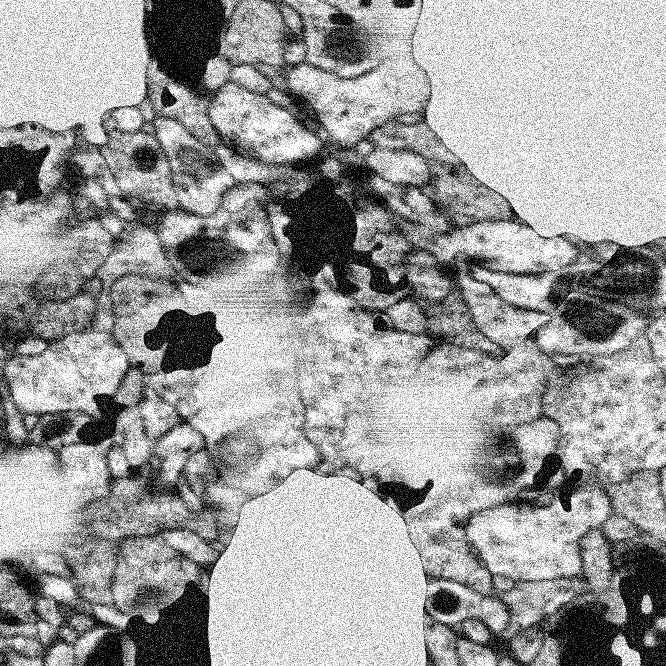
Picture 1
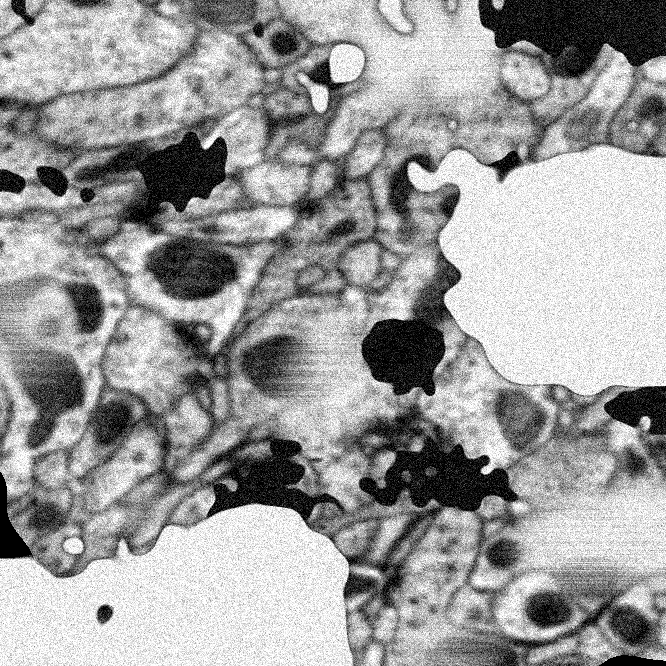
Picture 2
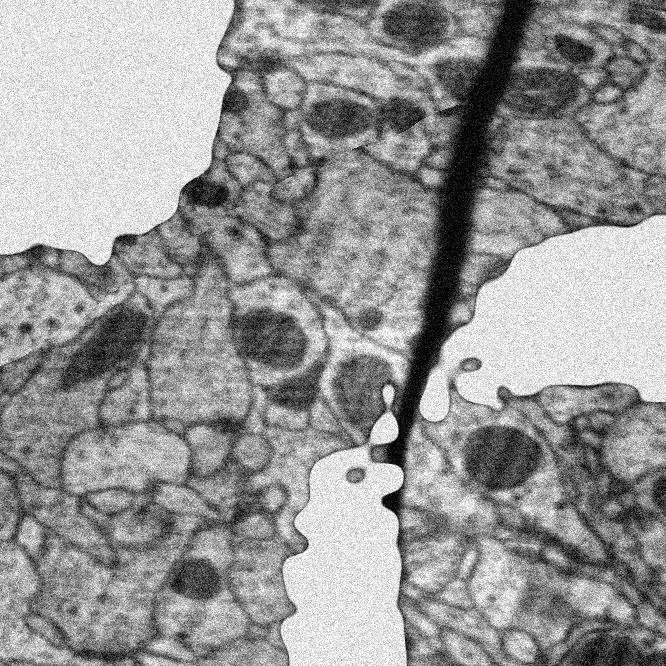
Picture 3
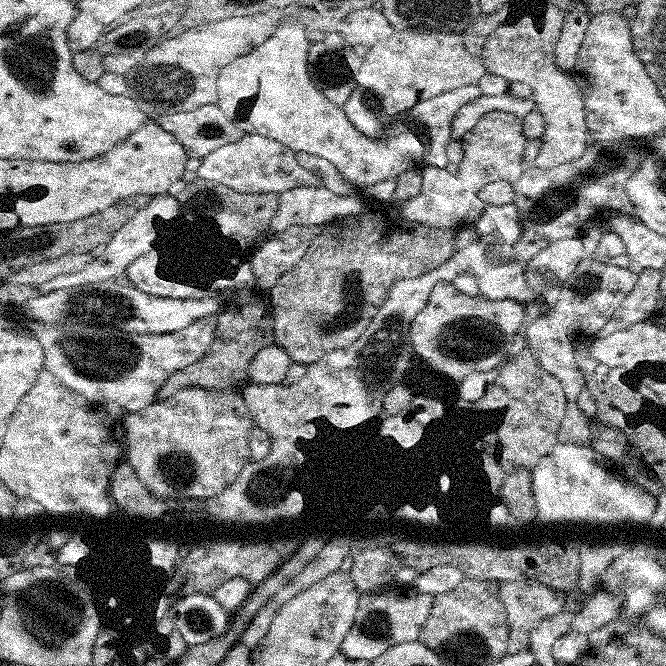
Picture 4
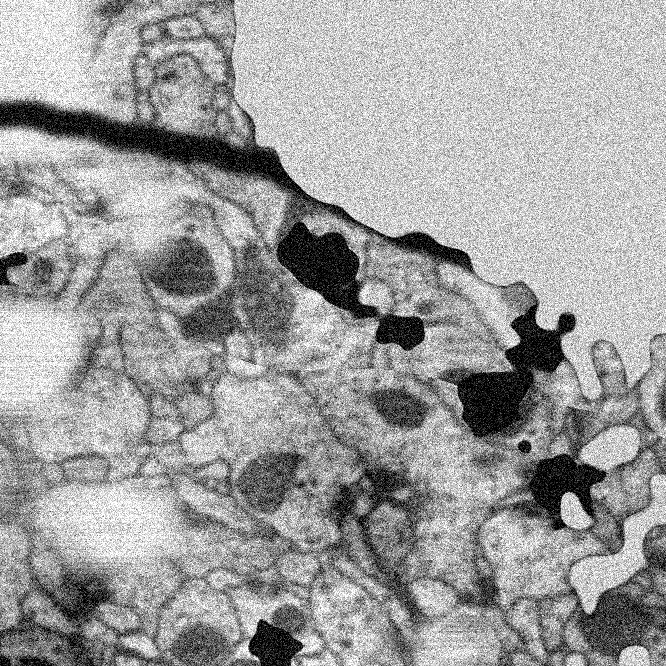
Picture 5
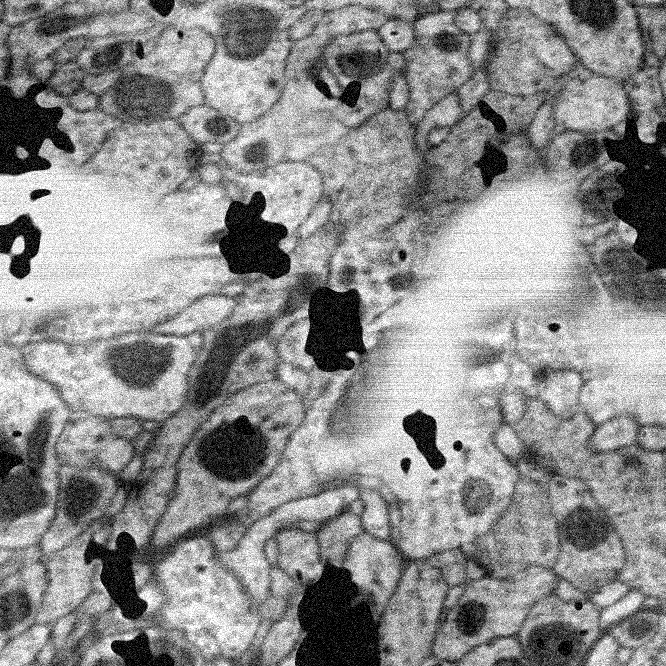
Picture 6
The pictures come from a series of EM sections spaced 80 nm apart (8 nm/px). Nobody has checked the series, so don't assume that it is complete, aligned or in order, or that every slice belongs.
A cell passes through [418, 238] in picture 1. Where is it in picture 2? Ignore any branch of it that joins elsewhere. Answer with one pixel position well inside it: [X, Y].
[269, 184]

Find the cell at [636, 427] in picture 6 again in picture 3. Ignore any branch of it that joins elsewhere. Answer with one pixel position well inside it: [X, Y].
[176, 499]

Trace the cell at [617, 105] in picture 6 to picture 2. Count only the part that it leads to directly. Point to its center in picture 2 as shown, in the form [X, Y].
[665, 64]

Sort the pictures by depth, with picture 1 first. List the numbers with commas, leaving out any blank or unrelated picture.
1, 4, 5, 2, 3, 6

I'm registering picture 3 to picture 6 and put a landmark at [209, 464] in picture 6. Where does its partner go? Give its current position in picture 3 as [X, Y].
[527, 467]

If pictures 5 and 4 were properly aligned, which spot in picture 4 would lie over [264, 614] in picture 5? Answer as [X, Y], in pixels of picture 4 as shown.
[401, 617]

